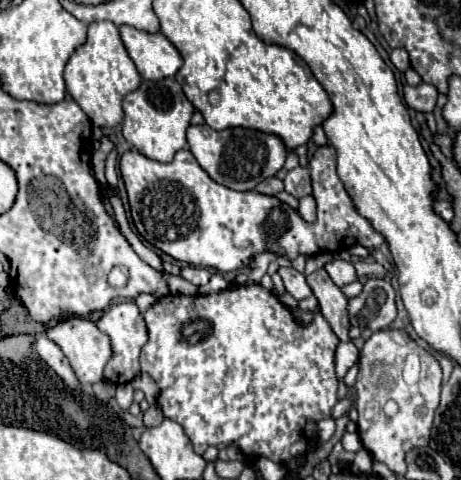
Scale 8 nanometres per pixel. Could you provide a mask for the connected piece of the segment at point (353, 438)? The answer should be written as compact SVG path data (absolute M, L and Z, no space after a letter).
M346 433L346 435L342 437L342 445L344 445L344 449L346 449L346 451L354 451L354 453L362 449L360 437L358 437L356 433Z

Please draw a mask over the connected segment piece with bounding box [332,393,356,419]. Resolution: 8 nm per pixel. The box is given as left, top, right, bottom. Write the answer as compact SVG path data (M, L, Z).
M348 393L344 399L340 399L340 401L334 405L334 409L332 409L332 417L338 419L338 417L350 413L350 409L354 407L354 403L356 403L356 399L352 397L352 393Z

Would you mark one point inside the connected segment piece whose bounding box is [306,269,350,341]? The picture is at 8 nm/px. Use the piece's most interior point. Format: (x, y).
(333, 303)

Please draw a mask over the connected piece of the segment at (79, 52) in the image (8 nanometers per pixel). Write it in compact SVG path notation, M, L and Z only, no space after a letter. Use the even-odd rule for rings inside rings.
M100 21L88 25L88 41L78 47L68 59L64 69L64 81L68 93L90 117L94 127L116 127L124 119L124 95L140 87L142 77L120 39L118 25L114 25L112 21Z

